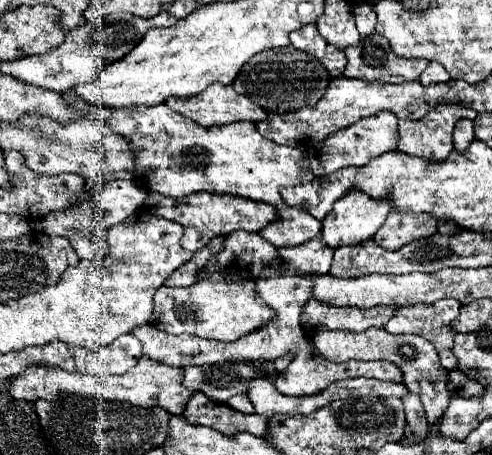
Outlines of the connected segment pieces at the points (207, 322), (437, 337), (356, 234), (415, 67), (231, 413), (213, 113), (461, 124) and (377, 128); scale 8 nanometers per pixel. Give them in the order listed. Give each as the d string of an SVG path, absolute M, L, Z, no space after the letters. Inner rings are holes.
M212 275L206 281L200 281L192 287L160 287L154 295L154 311L150 325L162 329L172 335L190 333L202 339L216 339L216 341L236 341L248 331L258 329L264 325L274 311L264 305L254 293L252 279L234 279L224 275Z
M440 299L432 305L412 305L400 307L396 315L384 325L388 333L414 333L422 335L434 343L440 363L444 369L456 369L458 361L452 355L454 329L452 321L456 319L460 303L456 299ZM454 301L454 303L448 303Z
M350 191L348 195L344 195L344 199L338 199L334 203L334 209L322 219L322 239L332 249L342 247L342 245L364 243L372 239L372 235L380 229L388 213L390 213L388 201L374 201L366 197L362 191Z
M364 41L344 49L348 65L344 77L362 81L380 81L380 77L402 77L402 81L418 81L420 73L428 67L426 59L398 57L388 43Z
M194 393L186 405L186 419L192 425L206 425L224 435L234 435L248 431L256 437L262 437L266 431L266 419L262 415L246 415L232 409L226 403L214 403L204 393Z
M212 83L206 91L192 97L166 99L166 105L204 127L234 123L242 119L260 121L266 117L266 111L252 103L246 95L236 93L232 85L220 83Z
M460 119L454 129L454 149L464 151L474 141L474 123L470 119Z
M378 111L376 115L370 115L368 119L360 119L360 123L354 123L352 127L346 127L344 131L336 131L336 135L328 135L328 139L316 143L316 147L310 149L310 169L314 175L330 175L342 167L350 165L366 165L370 159L394 151L398 143L398 119L390 111ZM350 133L362 133L362 137L350 137ZM354 139L354 141L352 141Z

